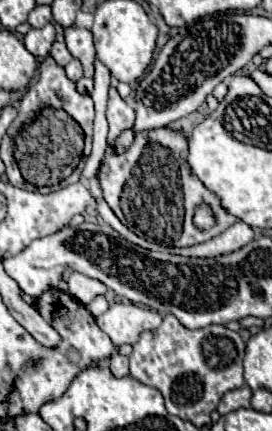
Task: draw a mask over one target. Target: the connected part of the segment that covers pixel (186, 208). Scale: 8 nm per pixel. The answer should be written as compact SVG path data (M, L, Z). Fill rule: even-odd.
M110 87L106 117L110 123L110 133L108 133L108 149L100 165L100 183L106 203L130 231L158 245L190 247L220 235L238 221L234 215L226 213L220 207L220 199L212 191L208 191L200 183L200 179L190 171L190 165L186 161L188 145L184 135L174 133L166 127L144 131L136 135L132 147L126 153L114 155L110 147L116 135L132 127L134 123L134 109L126 105L126 101L118 95L116 87ZM200 203L208 203L212 207L212 213L216 215L216 223L208 231L200 231L192 223L194 207L198 207Z

